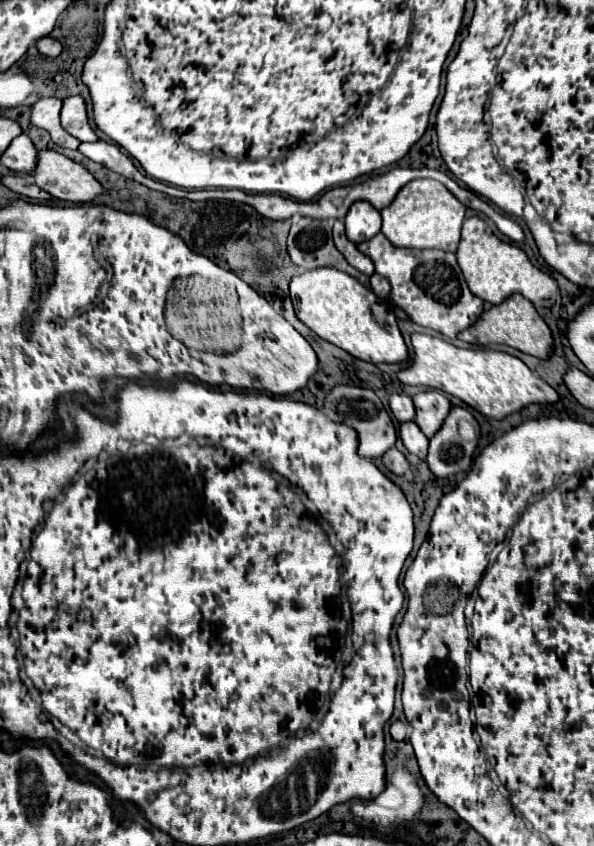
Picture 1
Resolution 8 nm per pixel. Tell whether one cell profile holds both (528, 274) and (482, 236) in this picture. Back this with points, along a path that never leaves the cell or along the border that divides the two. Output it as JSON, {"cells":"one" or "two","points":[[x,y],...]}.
{"cells":"one","points":[[505,258]]}

